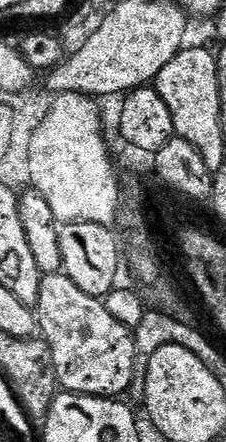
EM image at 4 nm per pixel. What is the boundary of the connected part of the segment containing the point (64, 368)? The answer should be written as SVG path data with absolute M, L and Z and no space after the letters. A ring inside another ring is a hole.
M59 274L40 283L37 310L42 323L44 320L54 331L47 341L56 379L64 391L119 398L132 386L137 372L136 335L111 314L100 297L82 289L74 279Z

